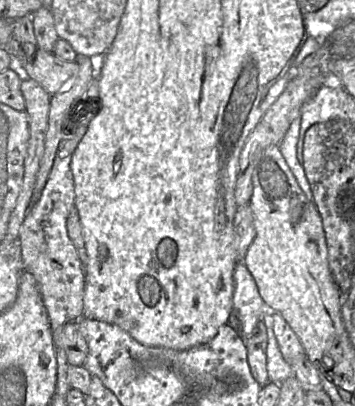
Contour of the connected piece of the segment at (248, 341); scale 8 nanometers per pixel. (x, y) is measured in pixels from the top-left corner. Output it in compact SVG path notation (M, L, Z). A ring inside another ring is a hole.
M259 320L250 336L244 339L247 360L251 373L257 383L264 387L270 381L266 366L267 332L262 320Z

